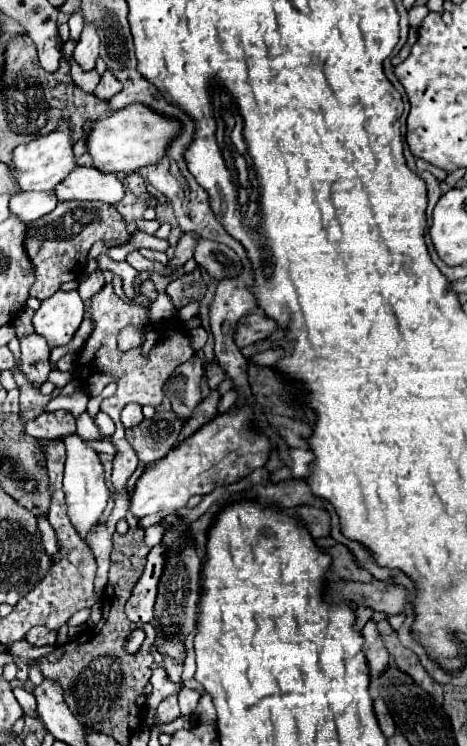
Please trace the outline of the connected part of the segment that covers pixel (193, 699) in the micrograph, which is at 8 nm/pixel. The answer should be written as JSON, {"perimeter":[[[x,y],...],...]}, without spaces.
{"perimeter":[[[182,685],[180,687],[180,693],[178,693],[178,701],[180,701],[180,711],[182,713],[194,713],[196,705],[198,705],[198,699],[200,699],[200,693]]]}

